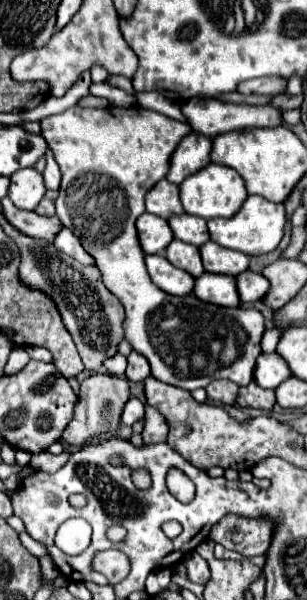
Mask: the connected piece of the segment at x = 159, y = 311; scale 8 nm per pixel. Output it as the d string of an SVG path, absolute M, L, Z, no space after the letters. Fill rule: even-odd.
M72 106L62 114L48 116L40 122L42 136L54 150L54 158L62 172L60 196L56 200L56 216L60 222L76 232L84 250L96 260L98 270L102 272L104 286L122 302L126 310L124 318L124 340L130 346L146 356L152 368L152 376L160 382L196 390L206 388L218 378L232 380L238 386L248 386L254 378L254 364L260 354L260 338L264 334L264 318L256 308L222 308L198 300L194 294L188 296L170 296L158 286L152 284L146 266L144 252L136 234L136 218L146 210L144 196L146 192L166 176L168 162L172 152L184 134L190 132L186 122L172 120L154 110L144 110L140 106L130 108L80 108ZM104 194L104 206L98 206L100 196Z

